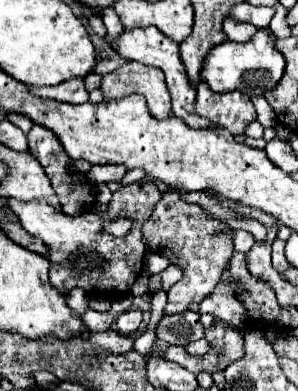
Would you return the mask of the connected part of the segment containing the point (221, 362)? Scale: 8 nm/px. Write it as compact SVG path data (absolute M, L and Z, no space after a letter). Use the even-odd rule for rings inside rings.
M213 325L213 347L211 353L205 353L203 357L191 357L185 353L183 347L171 345L165 353L165 359L183 365L191 373L209 373L213 375L215 371L227 369L233 361L239 361L243 357L243 333L233 329L233 327L221 327Z

